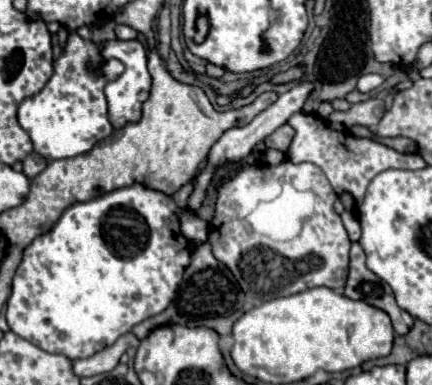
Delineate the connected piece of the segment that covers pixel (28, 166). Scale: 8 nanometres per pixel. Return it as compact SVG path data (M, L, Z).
M31 152L25 160L23 160L23 174L27 178L35 178L43 168L47 166L47 160L43 156L39 156L37 152Z

